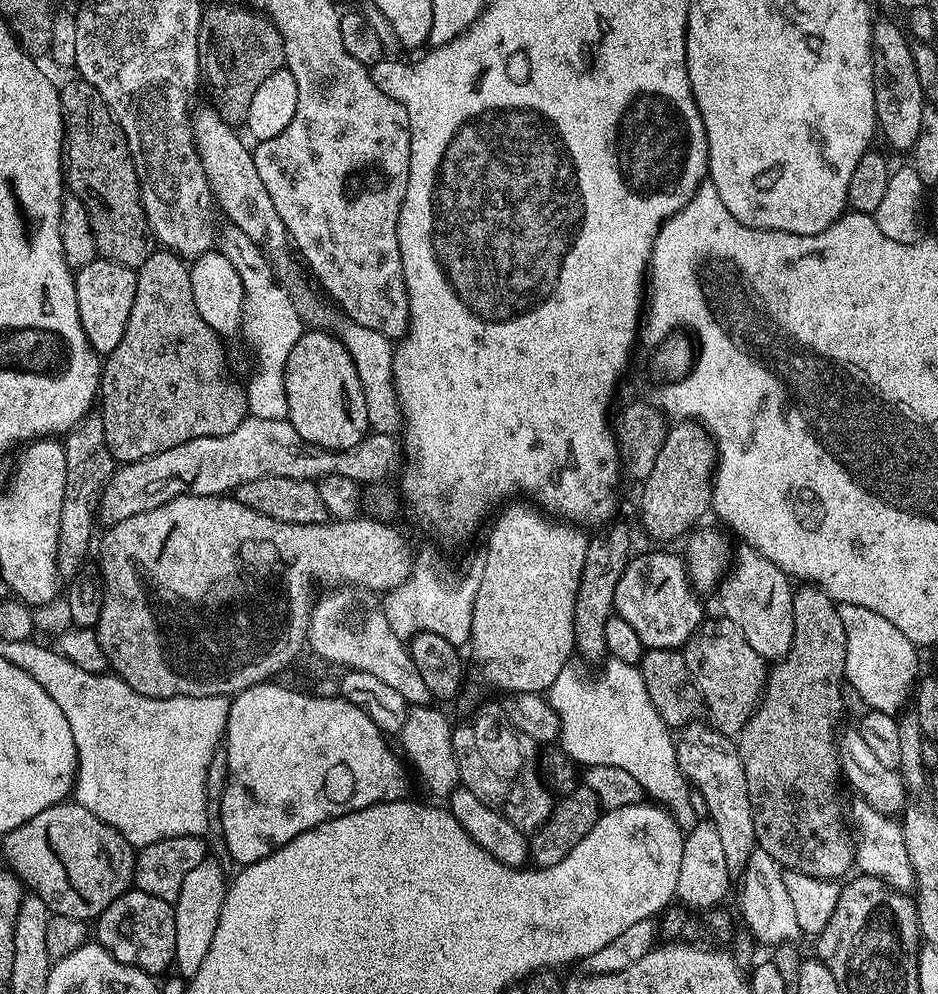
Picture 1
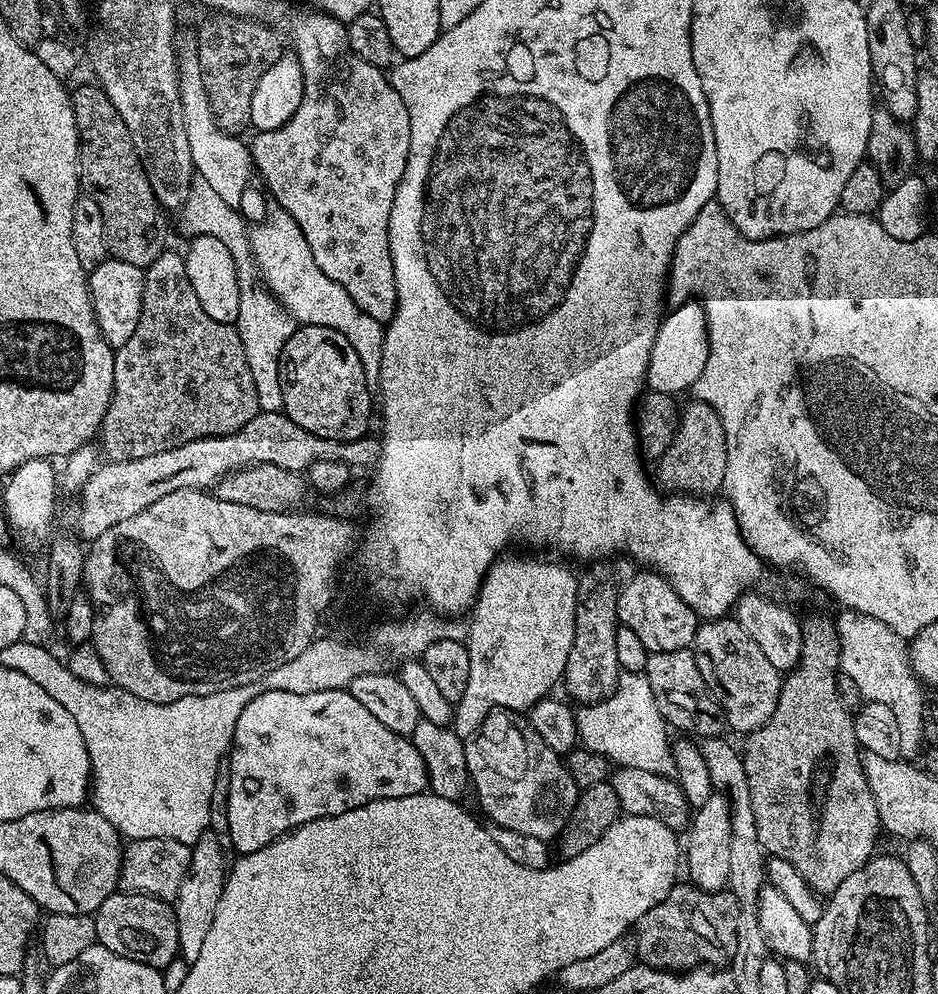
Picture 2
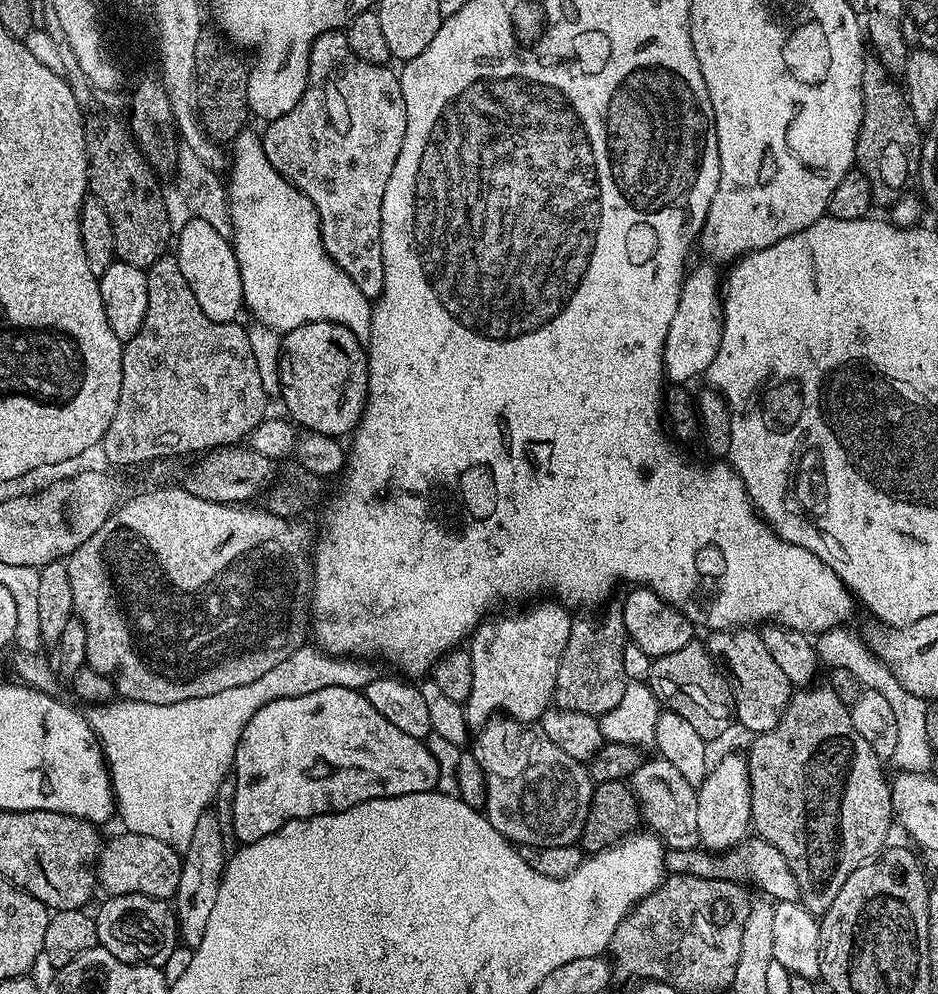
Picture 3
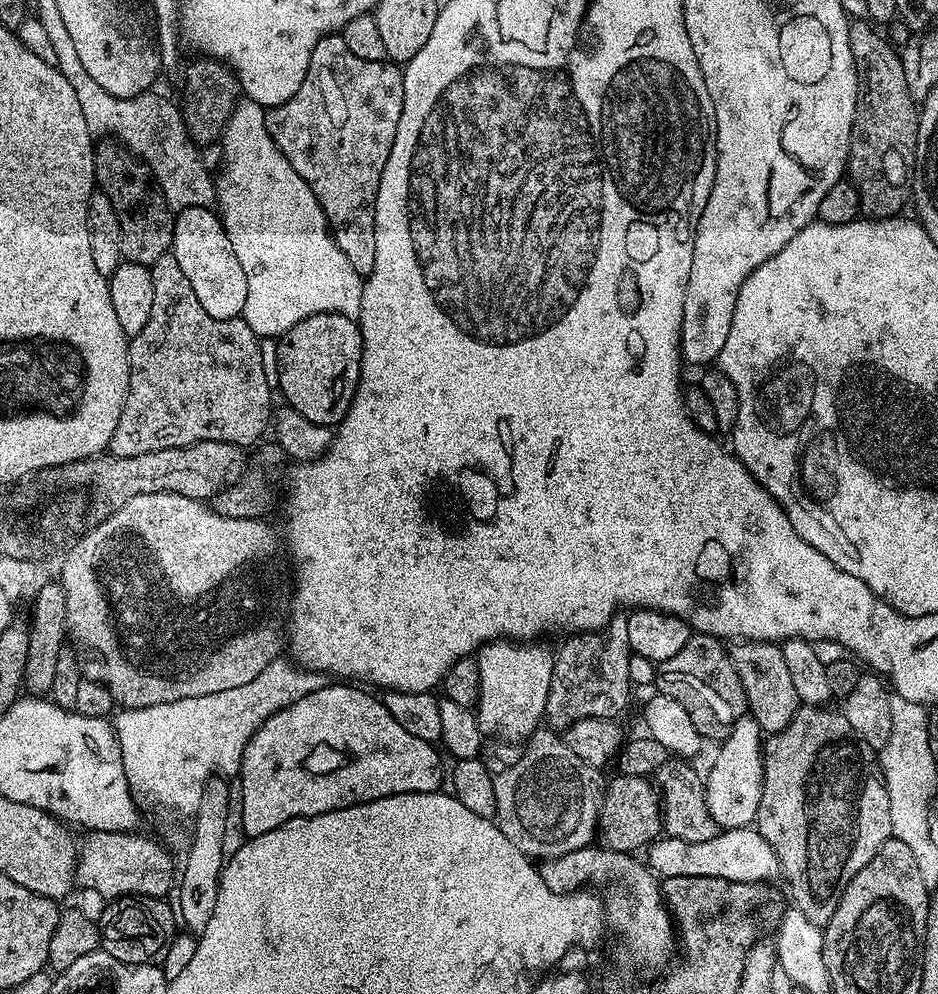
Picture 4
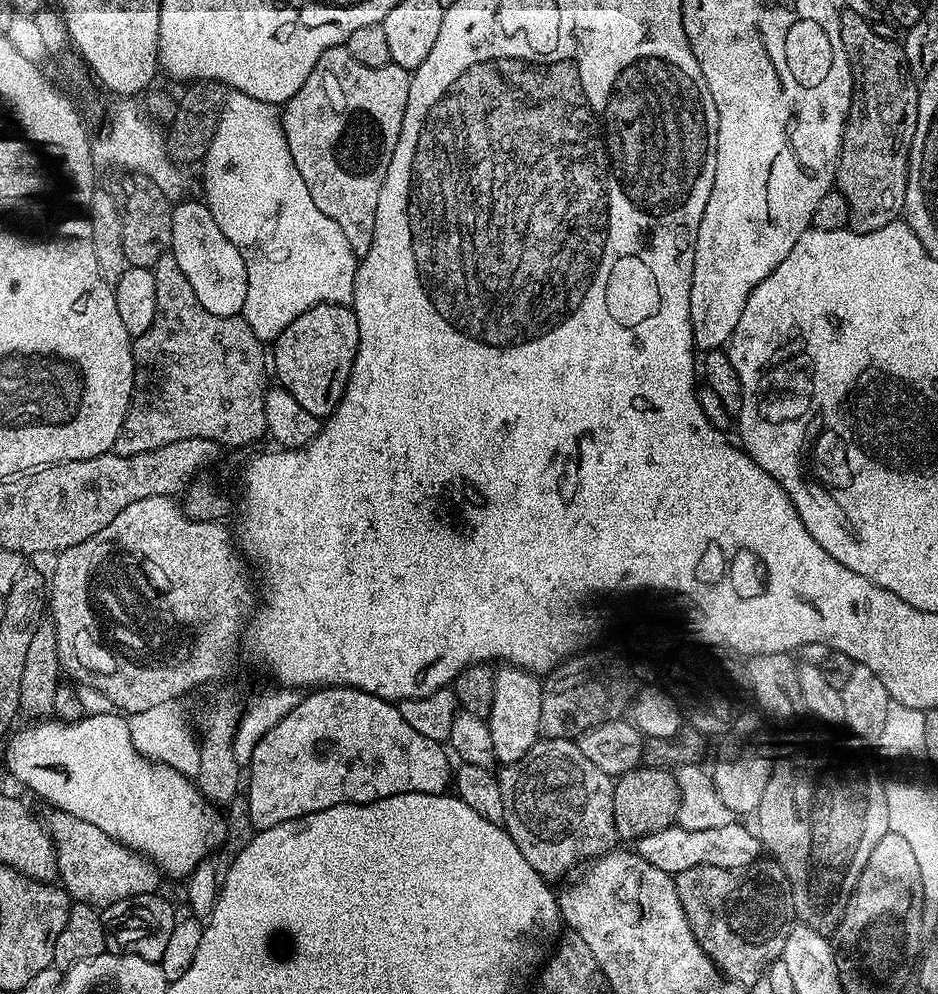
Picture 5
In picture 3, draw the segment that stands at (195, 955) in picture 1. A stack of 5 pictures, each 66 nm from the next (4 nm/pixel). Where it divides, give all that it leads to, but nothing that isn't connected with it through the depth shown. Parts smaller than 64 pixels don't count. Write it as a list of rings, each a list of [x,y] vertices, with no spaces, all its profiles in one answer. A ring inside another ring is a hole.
[[[205,814],[198,818],[198,826],[194,826],[194,835],[190,838],[190,846],[182,854],[182,878],[178,878],[178,890],[174,897],[174,911],[178,925],[178,936],[189,948],[194,949],[202,942],[206,934],[210,914],[214,902],[218,899],[218,886],[222,882],[226,863],[222,846],[222,831],[219,819],[215,814]]]

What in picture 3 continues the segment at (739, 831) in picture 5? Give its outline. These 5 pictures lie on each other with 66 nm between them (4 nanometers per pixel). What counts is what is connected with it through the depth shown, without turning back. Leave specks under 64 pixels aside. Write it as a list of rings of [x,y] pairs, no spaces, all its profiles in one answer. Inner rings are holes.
[[[759,838],[753,841],[753,844],[741,842],[723,854],[713,854],[699,847],[672,850],[664,857],[664,867],[672,874],[681,872],[687,876],[710,876],[737,882],[745,880],[749,885],[752,883],[761,888],[769,896],[767,899],[772,902],[799,901],[798,882],[794,882],[794,874],[790,874],[790,866],[786,866],[786,858],[782,858],[782,854],[775,846],[770,846],[770,842]]]

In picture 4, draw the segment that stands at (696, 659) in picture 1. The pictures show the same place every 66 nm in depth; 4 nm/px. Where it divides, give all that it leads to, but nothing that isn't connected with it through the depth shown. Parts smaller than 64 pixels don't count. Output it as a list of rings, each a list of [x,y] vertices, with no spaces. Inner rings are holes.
[[[741,640],[728,648],[728,657],[732,660],[734,670],[738,670],[738,678],[742,682],[742,690],[748,703],[747,715],[758,722],[761,733],[782,731],[802,705],[794,691],[790,670],[782,658],[780,644],[767,640]]]

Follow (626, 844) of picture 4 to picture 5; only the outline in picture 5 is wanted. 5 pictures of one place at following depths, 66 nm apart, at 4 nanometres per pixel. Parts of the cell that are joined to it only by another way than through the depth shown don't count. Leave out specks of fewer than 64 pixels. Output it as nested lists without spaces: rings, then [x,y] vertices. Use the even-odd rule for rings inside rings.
[[[641,766],[630,770],[614,784],[614,822],[617,837],[621,841],[635,842],[651,832],[673,827],[676,824],[679,801],[676,777],[669,769]]]

